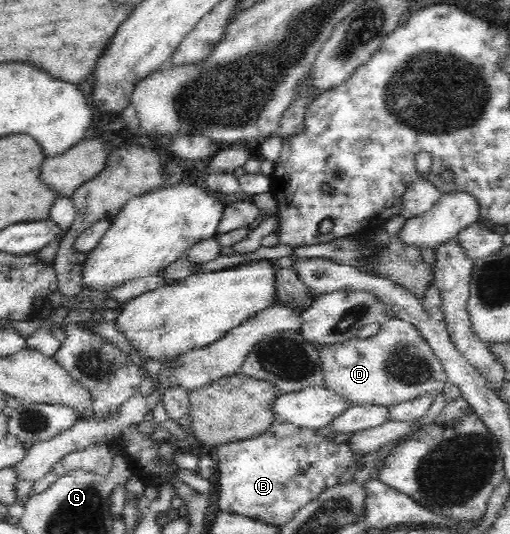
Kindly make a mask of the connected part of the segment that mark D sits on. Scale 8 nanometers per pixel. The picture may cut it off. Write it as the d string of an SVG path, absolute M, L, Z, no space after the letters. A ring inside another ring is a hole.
M397 317L381 325L378 334L367 340L359 340L357 345L344 341L336 346L338 354L323 351L318 354L322 362L323 385L325 389L339 394L339 397L350 400L351 405L376 404L390 407L424 395L439 395L448 383L444 366L417 327Z

